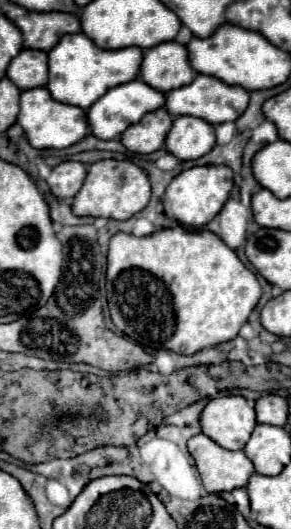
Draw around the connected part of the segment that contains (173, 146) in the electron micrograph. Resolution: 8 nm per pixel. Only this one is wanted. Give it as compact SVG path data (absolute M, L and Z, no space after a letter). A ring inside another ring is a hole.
M177 117L165 141L165 149L181 161L195 161L215 145L215 129L199 117Z

